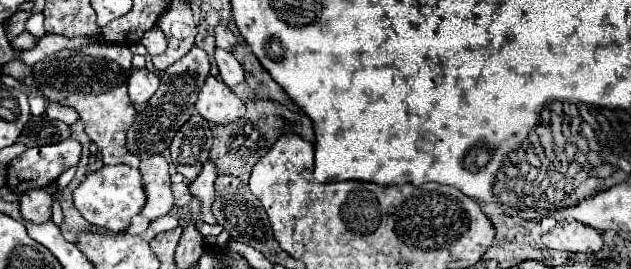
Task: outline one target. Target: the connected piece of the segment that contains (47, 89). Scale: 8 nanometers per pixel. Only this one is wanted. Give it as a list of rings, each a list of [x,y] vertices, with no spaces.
[[[124,44],[62,50],[34,64],[34,84],[50,102],[60,102],[78,110],[80,120],[86,124],[86,134],[98,146],[104,164],[128,164],[138,168],[140,158],[126,148],[126,130],[136,116],[136,108],[128,96],[130,62],[132,52]]]

